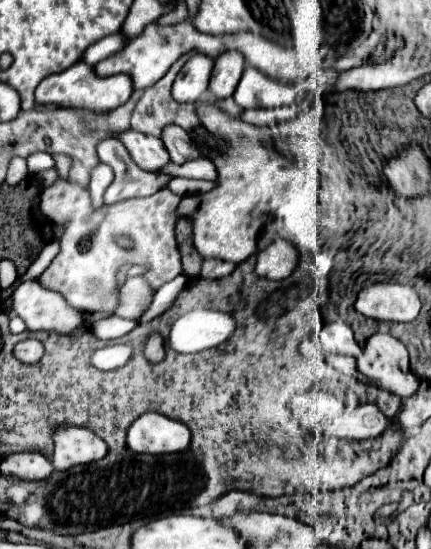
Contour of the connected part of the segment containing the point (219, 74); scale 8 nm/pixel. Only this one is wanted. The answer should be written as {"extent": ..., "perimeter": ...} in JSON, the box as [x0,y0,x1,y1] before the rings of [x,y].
{"extent":[210,52,244,98],"perimeter":[[[224,52],[214,60],[214,70],[210,78],[210,94],[214,98],[228,98],[234,94],[244,70],[244,58],[238,52]]]}

